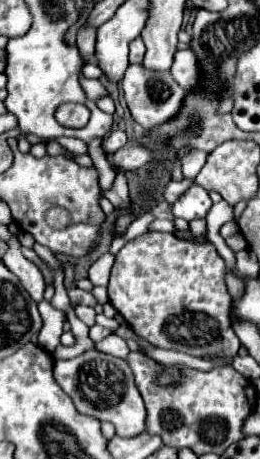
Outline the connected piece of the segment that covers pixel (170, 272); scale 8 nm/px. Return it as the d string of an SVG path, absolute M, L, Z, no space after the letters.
M146 232L116 254L108 284L110 304L152 346L192 356L236 356L240 340L230 322L224 268L212 242L184 242L166 232Z

